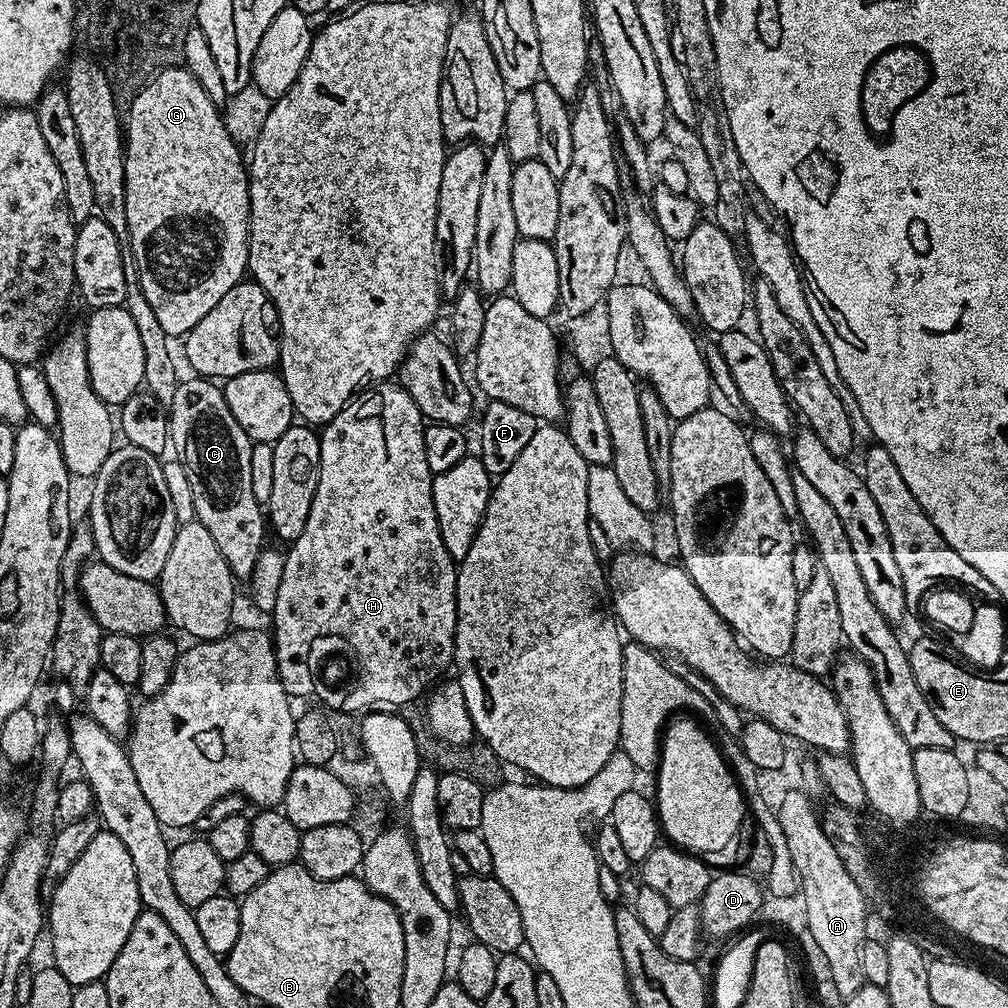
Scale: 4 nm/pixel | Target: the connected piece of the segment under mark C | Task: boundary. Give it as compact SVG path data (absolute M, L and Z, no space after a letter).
M208 378L191 379L181 379L174 393L174 402L170 407L170 444L174 452L176 448L175 455L186 470L186 478L190 478L196 519L202 526L206 526L206 530L210 530L218 550L222 550L222 558L226 558L226 566L230 566L233 577L237 581L247 581L258 562L260 552L266 548L266 516L262 506L254 498L254 490L250 486L250 454L254 442L246 434L246 430L238 426L234 414L230 414L223 387Z

